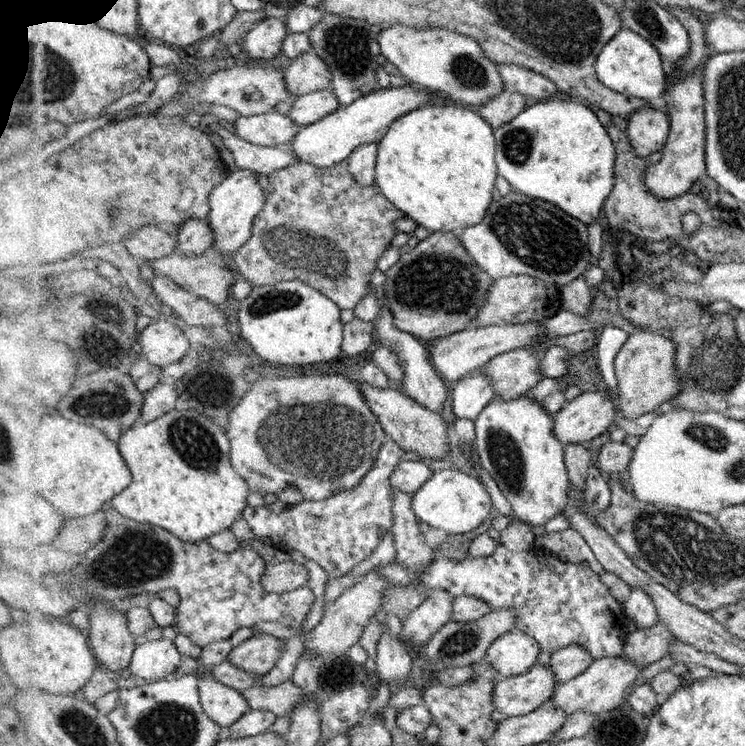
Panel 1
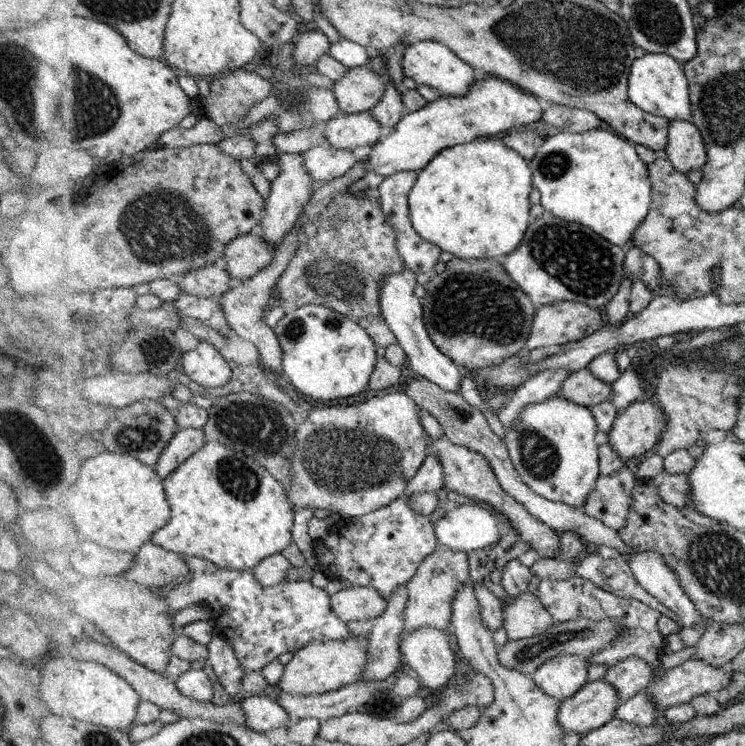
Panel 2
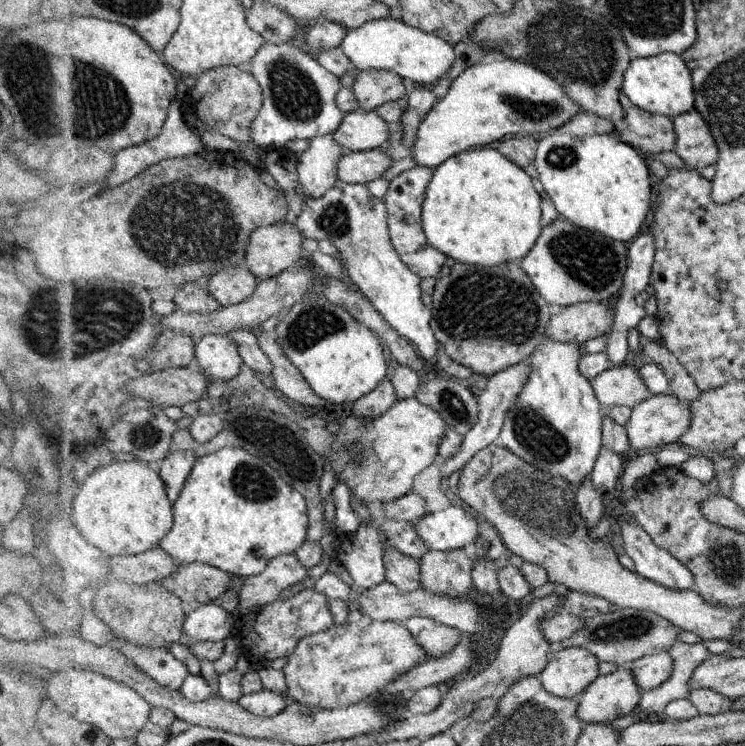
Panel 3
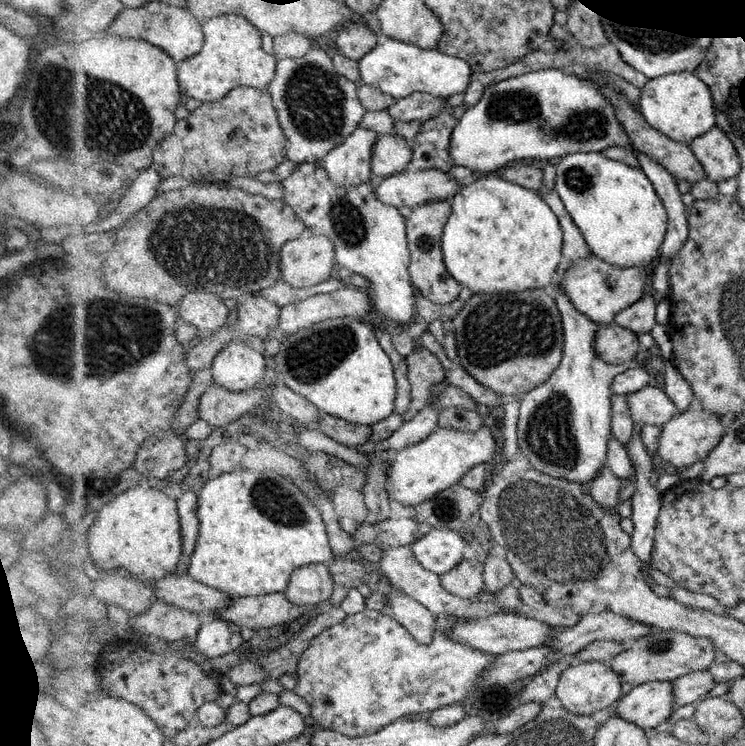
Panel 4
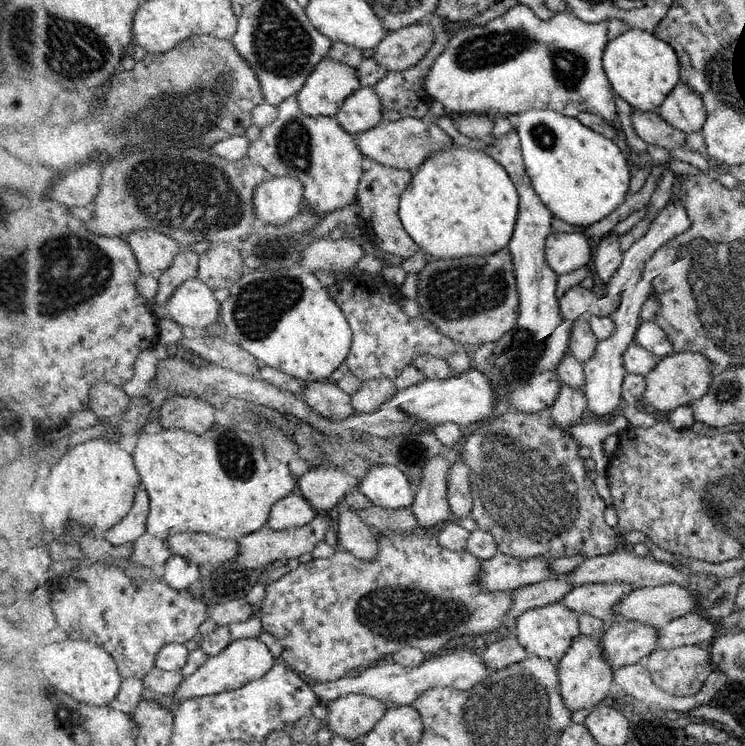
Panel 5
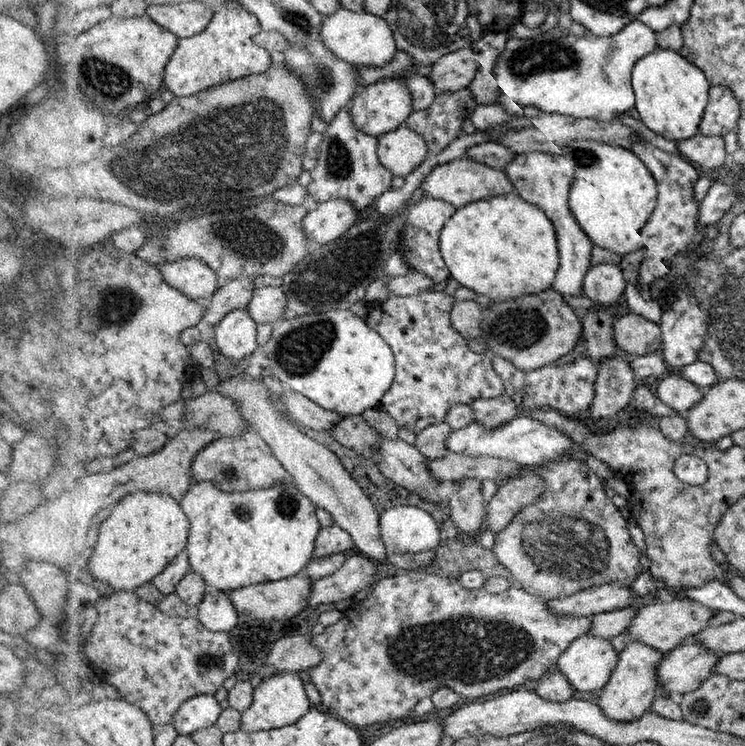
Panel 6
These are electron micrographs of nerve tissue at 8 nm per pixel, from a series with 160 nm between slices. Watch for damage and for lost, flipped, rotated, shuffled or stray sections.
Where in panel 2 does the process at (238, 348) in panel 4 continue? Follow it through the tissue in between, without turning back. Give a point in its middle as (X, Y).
(207, 366)

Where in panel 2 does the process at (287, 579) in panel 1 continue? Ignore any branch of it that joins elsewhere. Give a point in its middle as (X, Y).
(358, 604)

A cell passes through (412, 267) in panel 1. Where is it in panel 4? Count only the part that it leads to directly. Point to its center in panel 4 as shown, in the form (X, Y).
(512, 344)

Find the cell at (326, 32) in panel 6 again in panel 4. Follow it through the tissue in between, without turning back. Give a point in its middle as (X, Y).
(399, 69)

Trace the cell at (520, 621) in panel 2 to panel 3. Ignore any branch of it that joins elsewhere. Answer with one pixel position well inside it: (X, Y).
(557, 628)

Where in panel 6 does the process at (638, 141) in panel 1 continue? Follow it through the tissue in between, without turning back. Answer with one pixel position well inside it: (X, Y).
(724, 114)

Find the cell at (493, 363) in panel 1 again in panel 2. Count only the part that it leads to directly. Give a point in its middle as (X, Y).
(582, 388)

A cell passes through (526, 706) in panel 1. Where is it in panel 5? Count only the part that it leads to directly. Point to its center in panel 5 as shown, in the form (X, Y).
(625, 643)

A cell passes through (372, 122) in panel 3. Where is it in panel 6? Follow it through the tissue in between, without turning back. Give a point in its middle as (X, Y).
(402, 151)

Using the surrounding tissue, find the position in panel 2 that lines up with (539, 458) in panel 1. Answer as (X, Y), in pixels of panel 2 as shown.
(572, 482)

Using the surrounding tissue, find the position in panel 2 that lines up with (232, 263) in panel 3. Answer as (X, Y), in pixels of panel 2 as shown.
(232, 263)

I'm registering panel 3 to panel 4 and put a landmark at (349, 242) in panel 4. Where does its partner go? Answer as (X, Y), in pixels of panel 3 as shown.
(336, 221)

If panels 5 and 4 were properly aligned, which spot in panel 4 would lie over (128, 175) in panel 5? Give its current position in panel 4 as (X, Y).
(173, 230)

